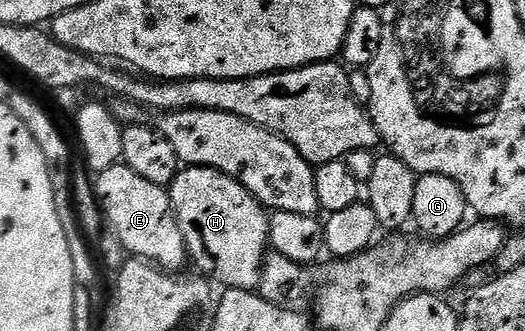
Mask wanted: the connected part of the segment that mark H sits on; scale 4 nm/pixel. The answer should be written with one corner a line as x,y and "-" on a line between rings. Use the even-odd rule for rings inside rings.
185,166
173,181
170,188
172,197
172,209
176,212
176,220
182,229
182,237
184,238
184,247
188,250
188,258
194,264
197,263
199,270
203,272
209,280
215,281
217,284
225,283
225,288
233,291
256,291
260,286
260,271
264,268
264,257
269,250
270,244
268,241
268,221
270,218
269,212
261,205
256,198
247,191
242,184
234,181
229,175
224,175
221,171
215,171
213,167
189,167

